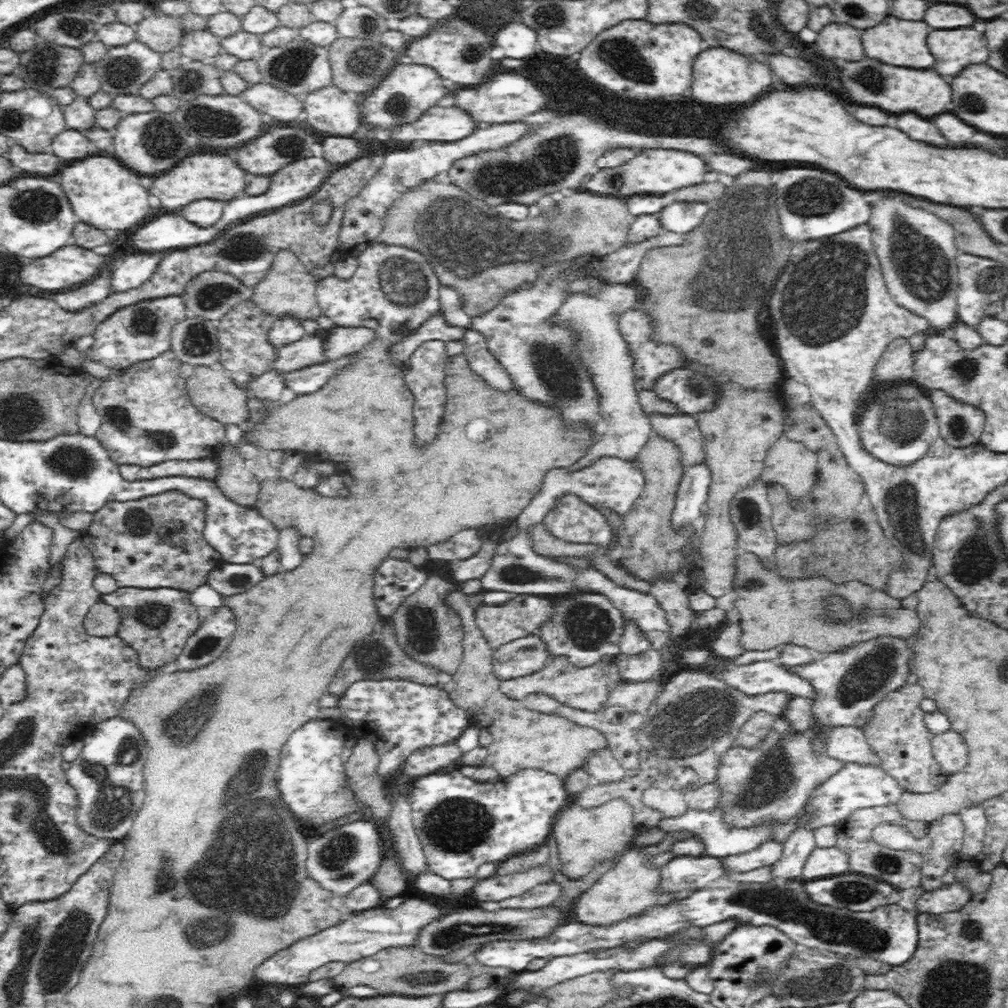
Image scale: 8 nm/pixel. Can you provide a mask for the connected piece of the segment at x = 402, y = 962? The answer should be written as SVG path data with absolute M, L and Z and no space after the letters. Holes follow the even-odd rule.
M416 944L396 946L380 950L374 956L360 958L358 961L348 963L348 966L341 973L333 977L332 982L341 986L366 984L372 986L372 988L378 988L382 995L387 993L406 997L432 996L432 994L438 994L438 992L446 992L448 986L454 988L454 986L464 984L466 982L464 964L462 961L452 962L451 965L448 965L443 961L442 957L422 953L422 950ZM442 966L448 968L446 970L448 972L448 984L442 982L446 979L442 972L433 971L437 968L444 970Z

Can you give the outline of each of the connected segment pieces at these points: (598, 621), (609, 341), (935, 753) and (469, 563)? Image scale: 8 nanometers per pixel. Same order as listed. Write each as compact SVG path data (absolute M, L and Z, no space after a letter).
M578 594L571 597L555 598L555 617L538 635L544 643L544 650L550 659L568 657L578 668L595 665L604 657L617 657L621 653L620 639L627 625L626 619L606 596Z
M640 283L609 284L602 296L572 296L562 306L562 317L574 319L579 330L583 331L584 342L580 346L583 358L586 359L590 369L594 371L595 382L598 382L599 393L602 394L602 411L604 434L590 446L586 453L577 459L571 466L572 470L580 470L590 466L598 458L605 455L616 455L624 459L635 459L644 450L646 443L655 436L651 427L651 419L644 415L638 403L637 392L634 391L632 374L632 360L629 360L628 349L625 348L624 339L620 337L616 326L616 314L622 310L635 306L646 297L647 291Z
M954 730L934 735L933 738L931 755L940 772L948 777L960 772L969 759L968 746L964 744L964 738Z
M488 536L488 540L484 540L484 544L472 558L466 560L452 561L448 564L448 572L452 583L463 584L470 580L478 580L484 576L484 573L490 568L490 560L492 560L492 550L501 540L496 541L496 537Z

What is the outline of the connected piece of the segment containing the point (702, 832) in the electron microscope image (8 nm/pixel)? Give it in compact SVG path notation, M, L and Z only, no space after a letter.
M716 806L709 811L701 808L690 808L687 813L684 813L682 817L676 817L675 820L662 819L658 827L667 827L667 830L672 830L672 828L678 830L679 828L698 836L705 845L705 854L711 857L729 857L744 854L758 848L758 845L767 840L767 834L762 828L743 829L730 824L727 821L726 811L722 810L720 806Z

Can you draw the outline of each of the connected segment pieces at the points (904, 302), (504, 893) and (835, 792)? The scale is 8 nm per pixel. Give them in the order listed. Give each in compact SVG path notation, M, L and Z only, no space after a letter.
M894 194L882 196L878 200L870 200L871 217L869 218L868 230L870 232L870 245L882 268L885 286L890 298L899 305L902 310L926 318L932 326L942 331L948 331L951 326L958 322L957 313L957 290L959 286L959 262L957 256L960 253L956 246L955 227L950 222L944 222L942 218L920 210L910 208L914 216L906 216L906 202L896 200Z
M548 869L532 870L532 874L512 874L512 876L494 876L488 880L482 880L480 886L474 888L474 894L482 902L500 902L508 900L528 892L532 886L550 882L553 880L553 872Z
M849 763L846 769L829 778L823 785L819 786L818 797L815 798L815 805L819 808L819 817L813 822L815 828L834 825L836 820L843 821L852 813L863 808L872 808L888 804L897 804L900 797L906 791L892 777L886 775L882 768Z

